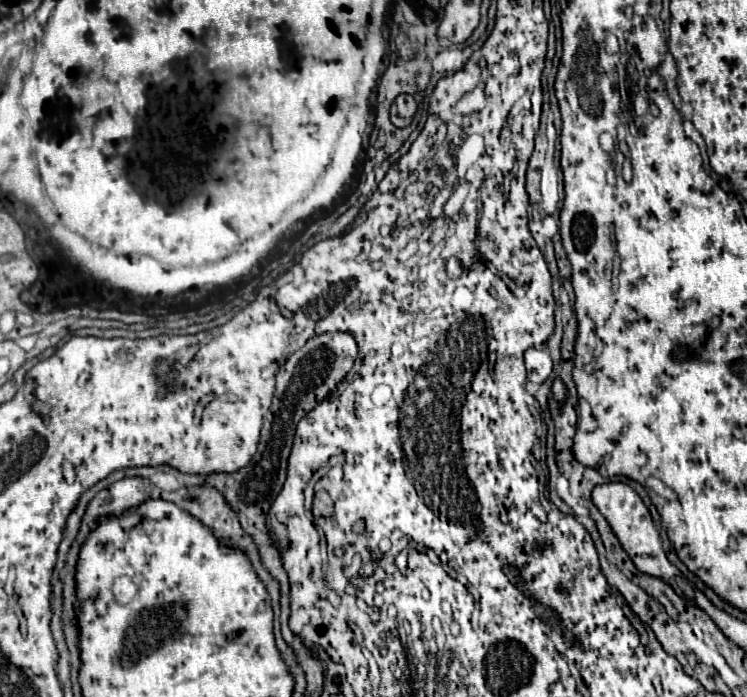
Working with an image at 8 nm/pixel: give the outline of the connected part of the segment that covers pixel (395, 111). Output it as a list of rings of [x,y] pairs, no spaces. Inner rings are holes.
[[[400,94],[394,104],[392,104],[392,110],[390,110],[390,120],[394,126],[398,128],[404,128],[412,122],[412,116],[416,112],[416,102],[410,94]]]

